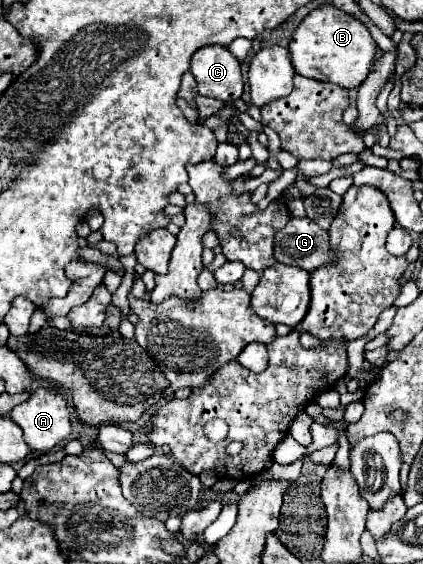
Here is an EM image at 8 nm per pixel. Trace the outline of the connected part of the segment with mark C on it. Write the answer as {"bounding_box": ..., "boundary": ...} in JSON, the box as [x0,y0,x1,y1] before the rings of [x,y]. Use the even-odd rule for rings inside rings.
{"bounding_box":[190,46,242,104],"boundary":[[[204,46],[192,56],[190,72],[196,78],[198,94],[234,104],[242,96],[240,62],[224,46]]]}

